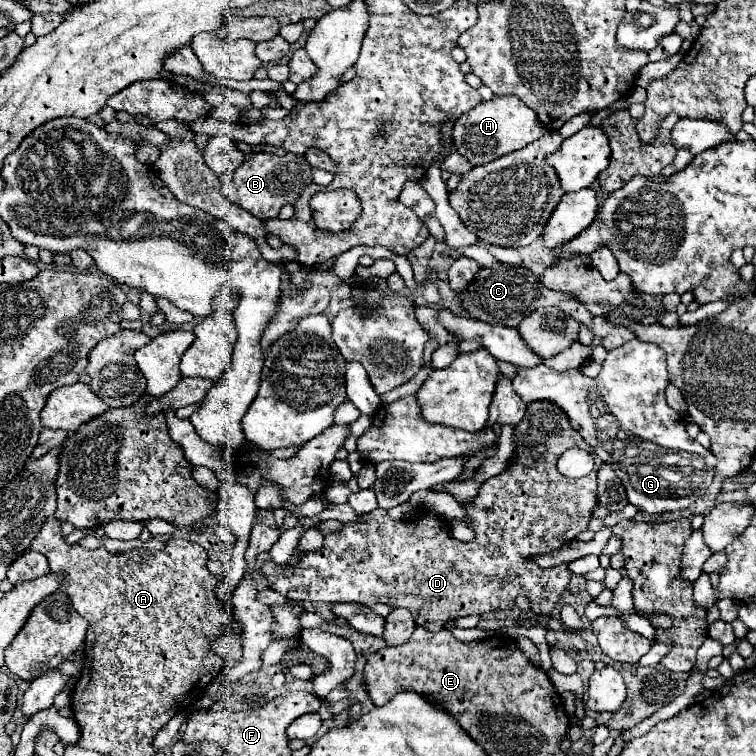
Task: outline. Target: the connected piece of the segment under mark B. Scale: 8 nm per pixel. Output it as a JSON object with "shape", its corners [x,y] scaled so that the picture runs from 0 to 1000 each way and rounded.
{"shape":[[[336,202],[333,210],[325,210],[310,229],[299,229],[291,234],[296,258],[333,282],[339,290],[352,292],[368,287],[376,271],[392,271],[402,247],[413,242],[413,221],[405,210],[386,208],[352,208]]]}

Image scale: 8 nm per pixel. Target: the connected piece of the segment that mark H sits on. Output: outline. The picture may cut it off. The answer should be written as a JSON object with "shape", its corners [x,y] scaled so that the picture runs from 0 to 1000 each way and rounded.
{"shape":[[[653,128],[614,149],[598,171],[601,197],[619,210],[622,218],[640,218],[664,205],[685,200],[698,189],[714,184],[722,176],[720,165],[709,157],[709,149],[683,128]]]}

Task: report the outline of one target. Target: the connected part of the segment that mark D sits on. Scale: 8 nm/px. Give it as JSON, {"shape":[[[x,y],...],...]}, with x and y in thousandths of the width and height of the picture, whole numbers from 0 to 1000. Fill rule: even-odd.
{"shape":[[[701,533],[693,554],[680,570],[683,591],[688,597],[709,597],[714,612],[683,612],[661,628],[646,634],[627,665],[614,671],[619,676],[619,694],[630,702],[630,713],[611,718],[595,708],[593,687],[577,676],[556,676],[556,689],[545,687],[516,687],[511,676],[492,676],[484,689],[458,692],[450,705],[437,705],[429,710],[429,724],[421,731],[402,734],[394,750],[362,747],[360,742],[347,747],[347,761],[357,769],[357,776],[370,787],[381,787],[386,795],[431,795],[431,798],[476,798],[497,800],[508,798],[513,803],[534,803],[545,811],[550,827],[566,835],[582,835],[593,819],[638,813],[646,808],[675,806],[685,787],[698,790],[701,803],[709,813],[728,813],[738,792],[751,776],[757,758],[751,747],[738,747],[730,755],[717,755],[709,745],[696,742],[698,737],[728,731],[741,726],[746,718],[759,716],[767,702],[778,700],[783,676],[788,671],[788,620],[770,634],[751,634],[738,626],[738,604],[754,594],[767,591],[778,597],[778,589],[762,570],[757,570],[751,554],[730,533]]]}

